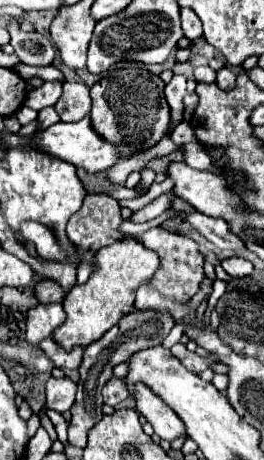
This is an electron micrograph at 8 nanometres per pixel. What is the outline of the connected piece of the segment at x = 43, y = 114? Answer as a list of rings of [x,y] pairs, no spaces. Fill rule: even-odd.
[[[47,108],[47,110],[39,110],[39,116],[37,116],[37,130],[35,132],[41,132],[53,124],[59,122],[59,114],[55,112],[55,108]]]

